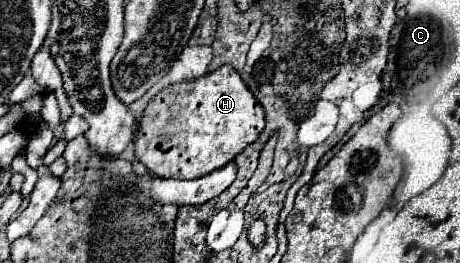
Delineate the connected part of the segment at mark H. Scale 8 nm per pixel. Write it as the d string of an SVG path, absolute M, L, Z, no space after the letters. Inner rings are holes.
M221 66L195 80L175 82L145 106L135 136L135 156L159 178L195 180L229 164L265 128L263 106L233 66Z

